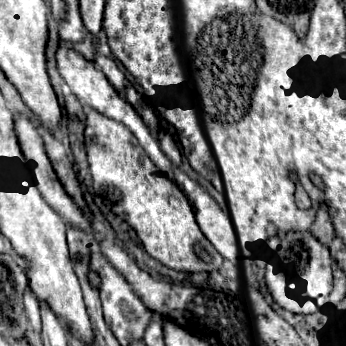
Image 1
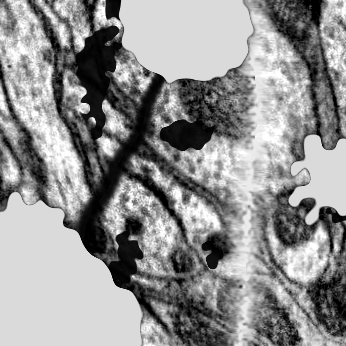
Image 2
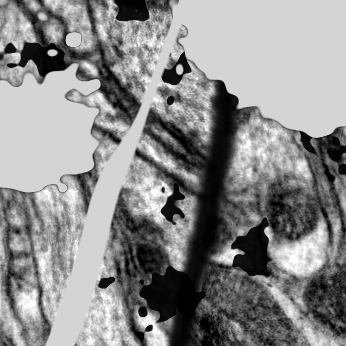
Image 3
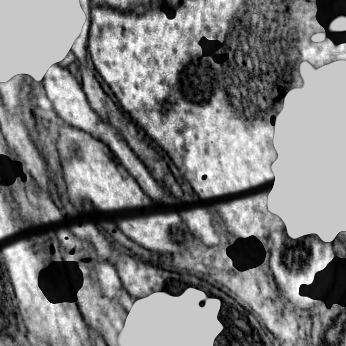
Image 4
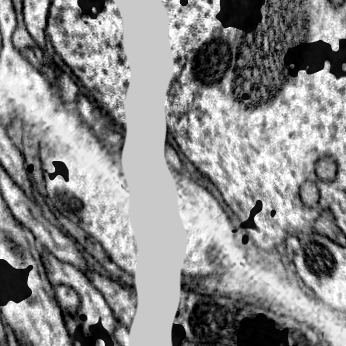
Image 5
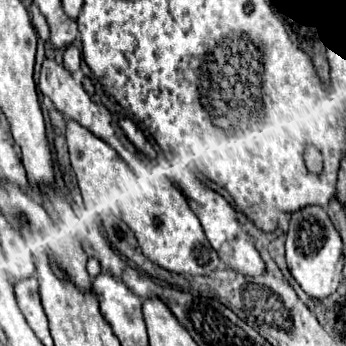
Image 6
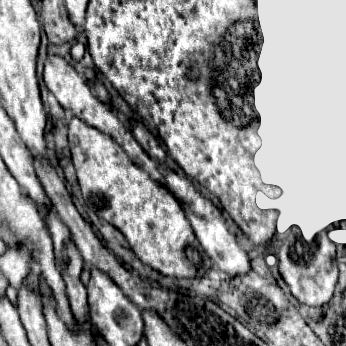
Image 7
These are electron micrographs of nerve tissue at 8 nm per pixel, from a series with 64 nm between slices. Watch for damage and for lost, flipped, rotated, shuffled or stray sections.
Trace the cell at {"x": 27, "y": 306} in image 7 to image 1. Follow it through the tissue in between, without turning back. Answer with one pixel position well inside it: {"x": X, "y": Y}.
{"x": 55, "y": 337}

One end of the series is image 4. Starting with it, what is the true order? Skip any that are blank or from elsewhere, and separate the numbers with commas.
4, 5, 1, 7, 6, 2, 3

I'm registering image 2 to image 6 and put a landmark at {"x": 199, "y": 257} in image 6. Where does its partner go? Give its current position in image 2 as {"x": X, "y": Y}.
{"x": 176, "y": 260}

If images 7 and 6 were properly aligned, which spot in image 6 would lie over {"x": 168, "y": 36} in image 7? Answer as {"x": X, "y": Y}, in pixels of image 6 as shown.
{"x": 162, "y": 39}

